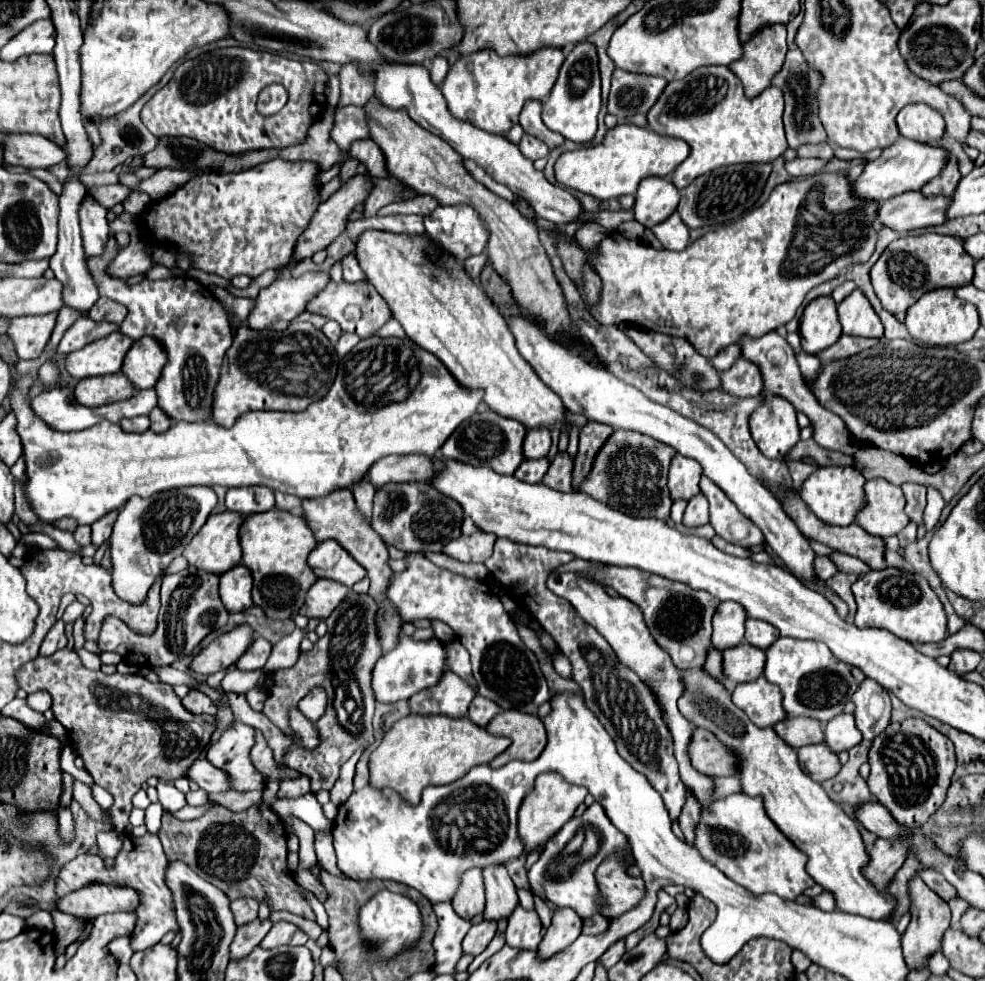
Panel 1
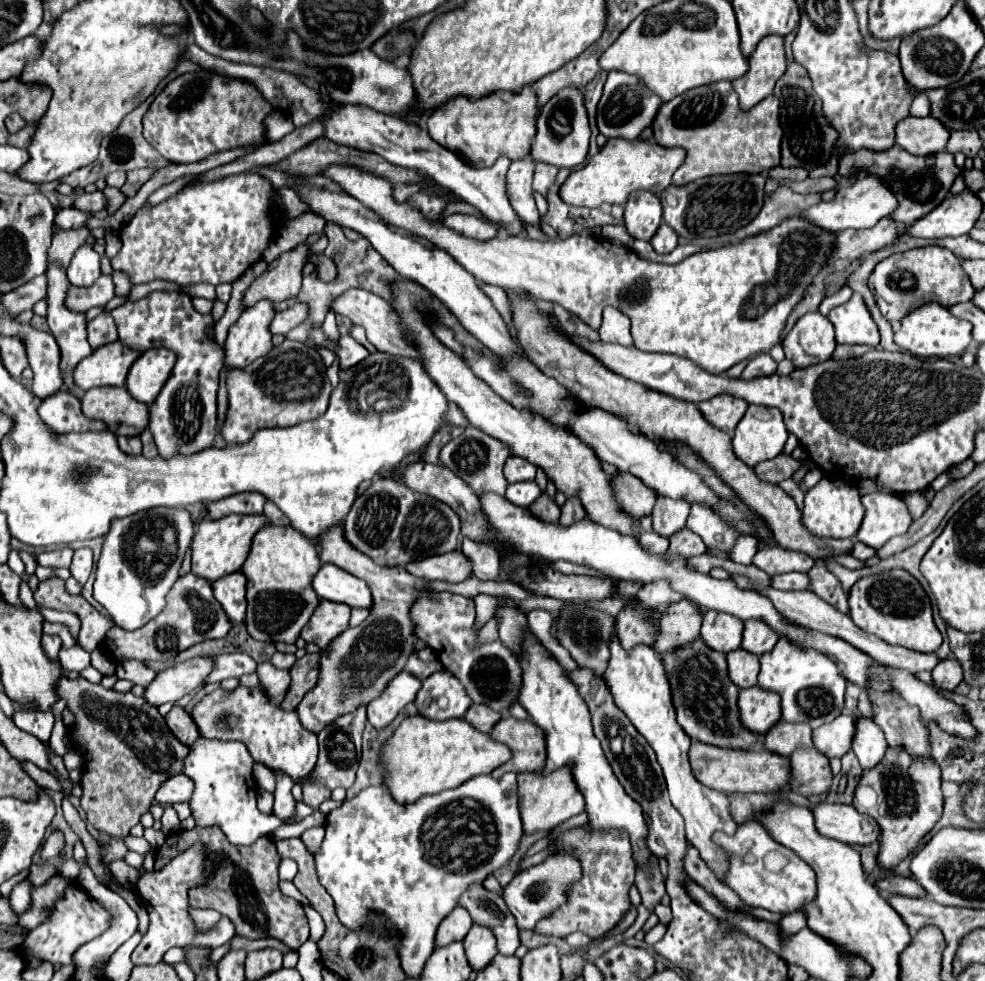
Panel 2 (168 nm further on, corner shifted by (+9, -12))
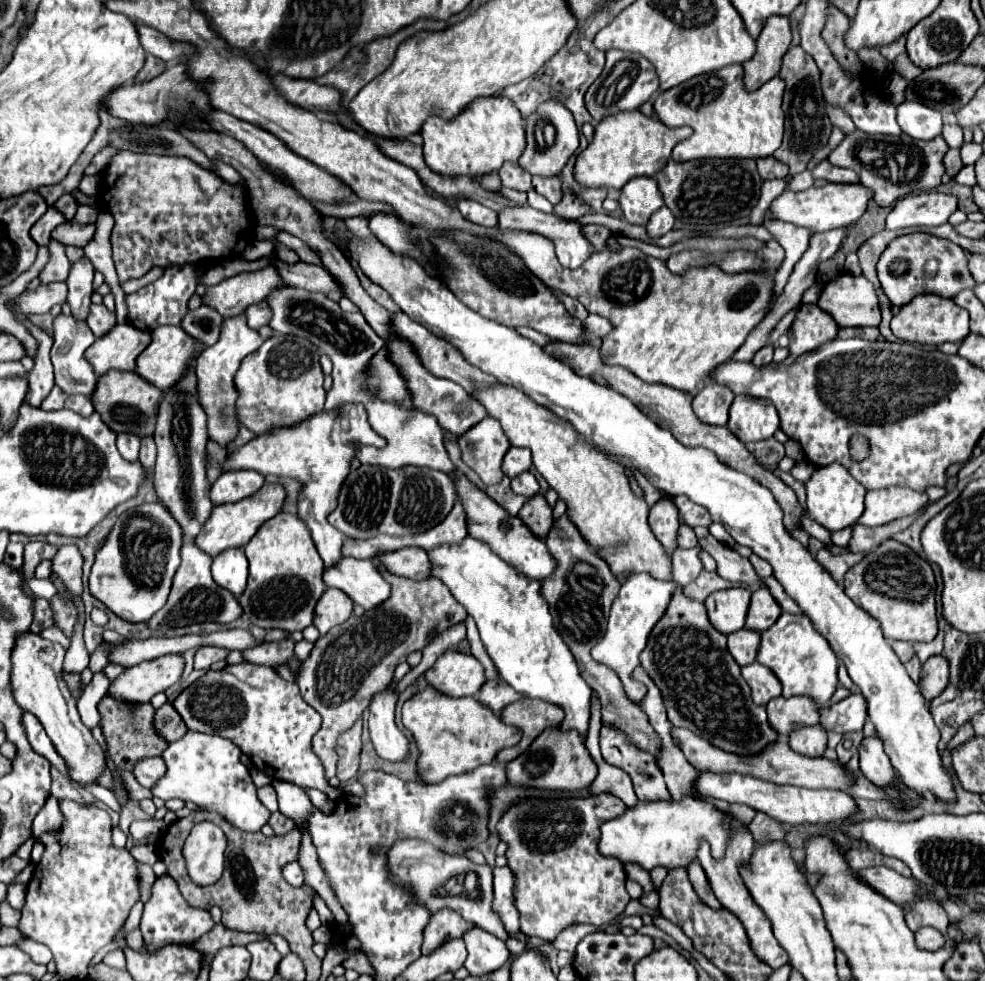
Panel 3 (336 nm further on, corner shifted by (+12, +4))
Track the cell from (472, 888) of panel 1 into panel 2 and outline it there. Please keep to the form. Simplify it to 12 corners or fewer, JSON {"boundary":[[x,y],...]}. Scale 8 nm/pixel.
{"boundary":[[454,908],[440,924],[434,946],[464,940],[468,912]]}

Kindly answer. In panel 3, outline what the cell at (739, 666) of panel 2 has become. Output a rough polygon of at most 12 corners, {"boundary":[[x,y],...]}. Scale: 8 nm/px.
{"boundary":[[747,628],[729,634],[739,666],[755,662],[761,634]]}

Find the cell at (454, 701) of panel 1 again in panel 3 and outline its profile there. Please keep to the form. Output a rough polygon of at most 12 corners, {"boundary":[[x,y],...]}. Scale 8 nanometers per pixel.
{"boundary":[[447,650],[423,674],[447,696],[475,696],[483,666]]}

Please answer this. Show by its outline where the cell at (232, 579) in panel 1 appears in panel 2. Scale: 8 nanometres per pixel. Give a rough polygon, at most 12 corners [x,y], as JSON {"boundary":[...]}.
{"boundary":[[240,570],[212,582],[232,624],[246,616],[246,576]]}

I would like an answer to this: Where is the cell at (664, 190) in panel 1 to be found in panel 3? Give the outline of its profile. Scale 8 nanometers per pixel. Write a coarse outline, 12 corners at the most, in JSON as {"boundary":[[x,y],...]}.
{"boundary":[[633,178],[619,206],[629,224],[645,226],[663,198],[655,178]]}

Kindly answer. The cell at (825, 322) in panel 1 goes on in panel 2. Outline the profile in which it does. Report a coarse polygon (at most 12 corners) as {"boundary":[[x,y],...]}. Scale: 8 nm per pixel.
{"boundary":[[802,316],[784,338],[796,368],[832,358],[832,322]]}

